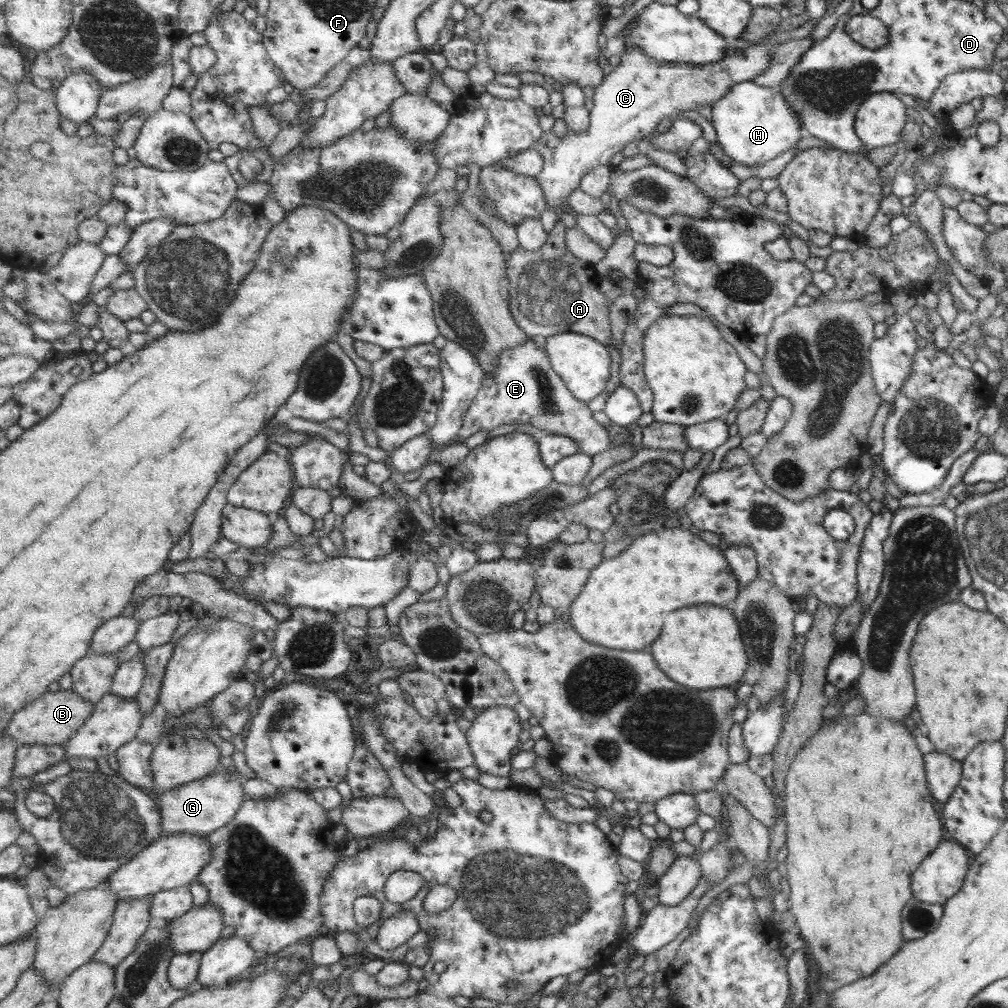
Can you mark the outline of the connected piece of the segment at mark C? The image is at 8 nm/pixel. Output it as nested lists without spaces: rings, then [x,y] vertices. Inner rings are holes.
[[[778,45],[754,46],[746,50],[729,52],[718,63],[706,65],[687,65],[680,63],[660,63],[645,56],[639,49],[630,49],[622,54],[623,61],[619,66],[610,69],[602,86],[595,89],[595,103],[591,111],[592,126],[586,132],[574,132],[569,130],[564,136],[557,136],[555,132],[545,133],[542,140],[536,144],[536,148],[546,157],[545,168],[538,176],[540,183],[547,195],[549,208],[565,211],[570,206],[569,197],[578,187],[582,186],[582,179],[589,175],[598,166],[608,166],[614,160],[614,156],[621,154],[622,150],[640,139],[652,137],[658,130],[658,124],[664,118],[674,120],[680,111],[697,110],[698,105],[710,105],[718,98],[730,91],[735,84],[754,80],[755,76],[761,74],[769,65],[771,55]]]

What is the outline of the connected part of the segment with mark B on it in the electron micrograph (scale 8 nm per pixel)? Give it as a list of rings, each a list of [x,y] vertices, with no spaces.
[[[60,689],[59,691],[48,691],[42,698],[26,705],[18,711],[10,723],[6,735],[12,736],[20,745],[46,744],[65,745],[80,731],[86,721],[96,711],[96,704],[82,698],[78,692]]]

